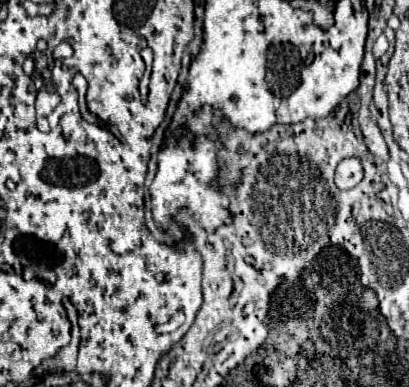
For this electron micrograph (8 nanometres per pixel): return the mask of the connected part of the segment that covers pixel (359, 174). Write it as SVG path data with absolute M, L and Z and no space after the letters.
M345 158L339 162L337 172L335 172L335 184L341 190L353 188L363 180L363 168L359 158Z

